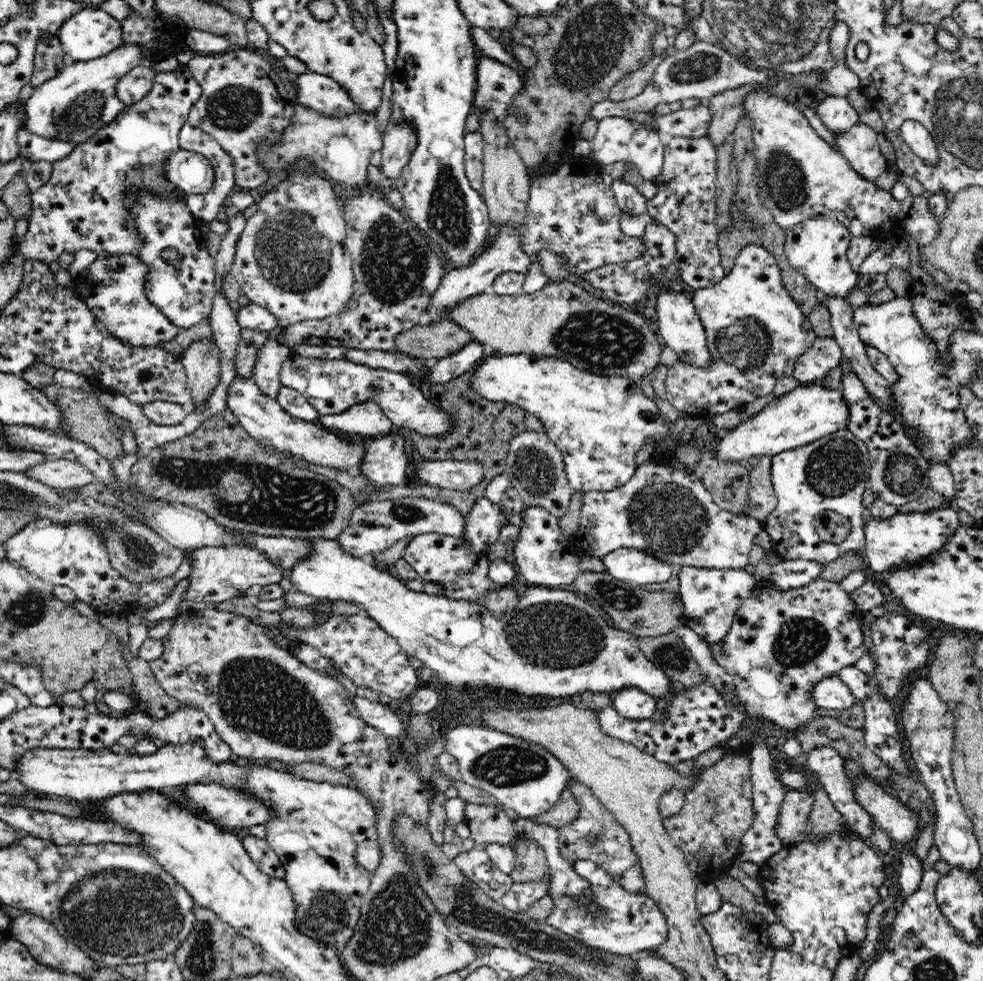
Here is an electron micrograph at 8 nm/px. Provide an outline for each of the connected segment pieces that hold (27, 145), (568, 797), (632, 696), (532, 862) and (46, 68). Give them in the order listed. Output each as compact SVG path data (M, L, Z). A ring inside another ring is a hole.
M20 128L17 135L19 155L30 161L56 162L70 155L77 144L75 142L62 142L55 139L38 137Z
M572 778L568 782L566 789L562 792L560 798L552 808L530 819L532 819L534 823L556 827L557 829L571 823L576 818L576 814L580 808L576 797L571 792L574 781L576 781L576 779Z
M626 689L617 693L612 698L612 706L624 718L635 721L654 718L658 714L661 703L638 689Z
M516 837L514 854L514 870L510 873L513 882L528 882L540 880L542 875L549 872L549 864L545 855L545 850L540 844L536 844L534 839L522 839Z
M46 37L37 46L34 57L34 72L31 84L34 89L44 82L55 78L66 68L74 64L74 59L63 51L59 38Z

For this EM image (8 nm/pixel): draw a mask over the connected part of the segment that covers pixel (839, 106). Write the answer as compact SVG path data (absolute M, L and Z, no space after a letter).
M828 96L816 108L816 113L833 134L851 130L852 126L859 122L859 114L846 97Z

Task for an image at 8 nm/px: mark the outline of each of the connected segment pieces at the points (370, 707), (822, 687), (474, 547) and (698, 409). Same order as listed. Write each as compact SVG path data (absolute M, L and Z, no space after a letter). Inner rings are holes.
M352 697L354 708L358 710L358 716L366 722L366 724L382 731L386 736L392 738L402 738L406 732L406 724L387 704L378 704L361 697Z
M837 674L825 676L814 686L813 694L817 706L826 710L842 711L858 702Z
M485 496L479 498L465 516L465 542L445 534L426 533L412 537L404 548L403 560L418 573L422 581L439 584L448 599L470 600L483 603L487 593L500 588L490 578L486 564L487 549L499 540L500 529L505 525L507 516L501 508Z
M744 246L730 274L725 274L714 286L698 289L693 294L692 302L703 322L714 361L713 365L706 368L698 368L682 361L667 366L665 398L686 416L710 420L715 414L744 409L748 402L756 400L758 396L770 394L778 378L793 376L797 359L811 348L817 338L809 317L790 296L789 290L786 290L777 259L764 246Z

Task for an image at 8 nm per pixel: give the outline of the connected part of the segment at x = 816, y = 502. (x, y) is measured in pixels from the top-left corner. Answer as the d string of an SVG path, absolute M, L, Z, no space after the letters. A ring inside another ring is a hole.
M846 428L772 456L771 481L778 504L765 518L763 528L770 535L775 554L781 561L802 559L828 565L847 552L865 551L864 516L867 510L863 494L870 478L870 467L871 454L865 442ZM826 510L834 510L851 522L849 535L839 544L821 540L814 530L813 520Z

